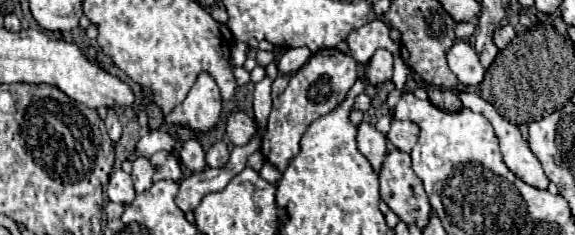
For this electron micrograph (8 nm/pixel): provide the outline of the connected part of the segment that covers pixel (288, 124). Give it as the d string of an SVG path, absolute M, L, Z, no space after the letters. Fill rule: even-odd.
M322 49L314 53L302 69L290 75L290 85L286 87L286 91L274 99L274 107L260 145L260 151L266 155L266 159L280 171L284 171L286 165L300 153L300 137L304 135L308 125L342 103L354 81L356 61L350 55L344 55L338 49Z

